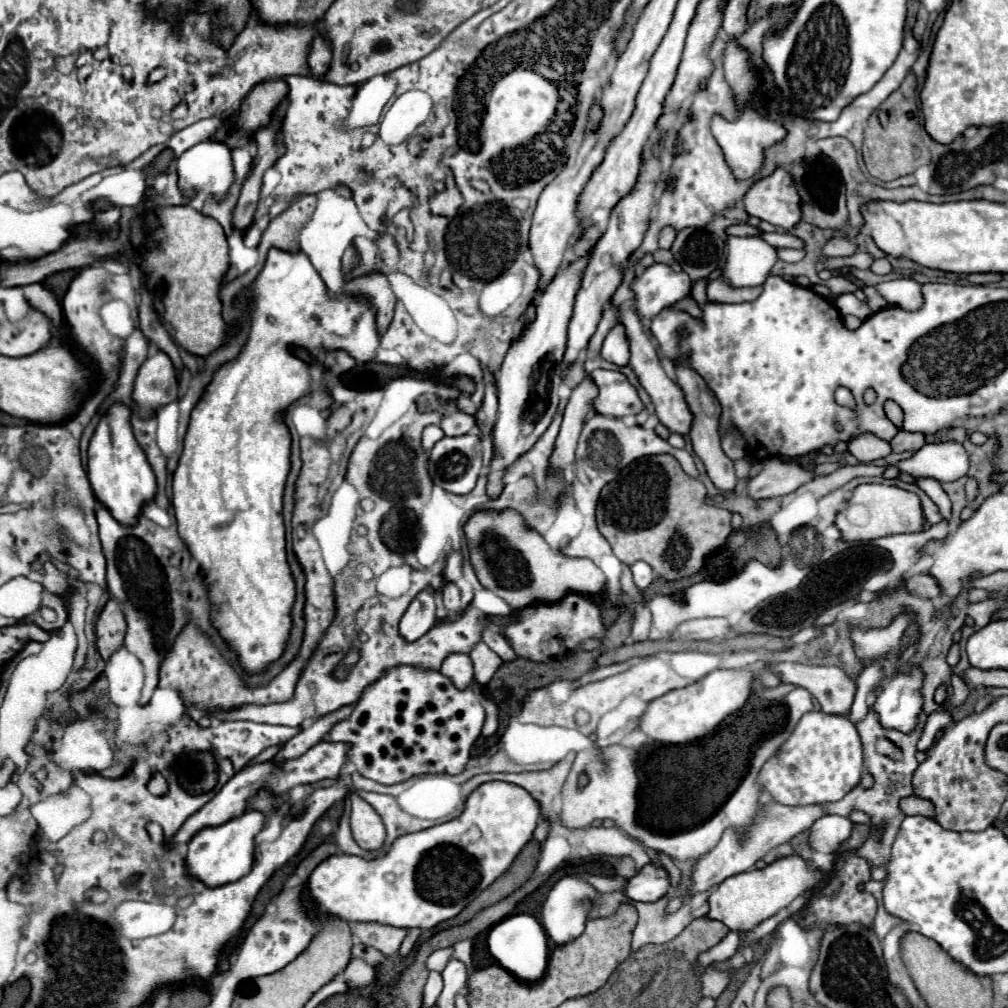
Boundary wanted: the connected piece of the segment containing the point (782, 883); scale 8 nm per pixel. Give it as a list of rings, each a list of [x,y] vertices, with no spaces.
[[[800,855],[782,857],[766,865],[764,869],[752,869],[752,871],[738,873],[722,881],[718,887],[714,887],[708,897],[708,903],[710,903],[708,917],[722,921],[732,931],[750,931],[762,921],[776,915],[780,909],[788,907],[796,897],[816,887],[820,877],[822,877],[822,871],[816,867],[810,867],[810,863],[802,859]]]

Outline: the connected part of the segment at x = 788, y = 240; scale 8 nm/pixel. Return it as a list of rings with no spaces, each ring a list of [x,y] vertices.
[[[776,231],[776,233],[762,233],[760,235],[764,241],[768,241],[772,247],[782,249],[782,247],[790,247],[790,249],[802,249],[804,241],[798,239],[792,233],[784,233],[784,231]]]

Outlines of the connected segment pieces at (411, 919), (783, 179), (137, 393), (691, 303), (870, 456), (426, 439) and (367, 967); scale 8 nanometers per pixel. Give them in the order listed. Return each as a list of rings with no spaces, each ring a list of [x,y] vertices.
[[[504,781],[482,783],[466,799],[466,807],[460,813],[460,817],[442,825],[428,827],[418,833],[402,835],[392,843],[388,853],[374,859],[336,853],[322,861],[312,871],[308,889],[322,913],[336,915],[344,921],[370,921],[406,929],[412,927],[432,929],[438,923],[456,917],[472,899],[476,899],[490,883],[494,883],[512,865],[520,849],[532,839],[538,819],[540,803],[526,789]]]
[[[776,169],[770,177],[764,177],[758,183],[754,183],[742,203],[748,211],[748,215],[760,217],[762,221],[768,221],[784,231],[792,231],[802,219],[802,199],[800,199],[800,195],[794,187],[794,181],[786,169]]]
[[[162,351],[148,357],[134,381],[132,401],[140,407],[140,417],[150,419],[156,409],[178,399],[178,379],[170,357]]]
[[[691,296],[673,304],[672,307],[686,311],[695,319],[701,320],[702,318],[702,311],[700,310],[697,302]]]
[[[860,433],[860,435],[854,435],[850,441],[848,441],[848,451],[862,463],[870,463],[874,459],[880,459],[880,457],[886,457],[892,449],[890,449],[890,443],[872,435],[872,433]]]
[[[428,425],[424,429],[424,435],[422,435],[422,447],[424,447],[424,451],[428,453],[434,447],[434,443],[440,441],[442,437],[444,437],[444,431],[438,425]]]
[[[352,959],[342,975],[346,977],[346,983],[350,987],[366,987],[374,981],[374,973],[376,973],[376,969],[370,963],[366,963],[362,959]]]

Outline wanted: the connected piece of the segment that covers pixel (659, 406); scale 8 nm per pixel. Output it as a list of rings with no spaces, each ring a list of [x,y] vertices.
[[[626,309],[626,311],[620,313],[618,321],[626,327],[626,335],[628,335],[628,341],[630,341],[630,353],[632,353],[632,357],[630,357],[630,367],[636,371],[640,385],[642,385],[642,387],[646,389],[646,393],[650,395],[650,399],[652,399],[652,403],[654,403],[654,407],[656,407],[658,419],[660,419],[672,433],[686,435],[686,433],[690,431],[690,427],[692,427],[692,419],[694,419],[694,417],[692,417],[692,411],[690,411],[690,407],[688,407],[688,403],[686,403],[686,399],[684,399],[684,393],[682,393],[680,385],[674,383],[674,381],[664,373],[664,369],[662,369],[662,365],[660,365],[660,359],[658,359],[658,353],[656,353],[656,347],[654,347],[654,345],[650,343],[650,339],[644,335],[642,323],[640,323],[638,315]]]

